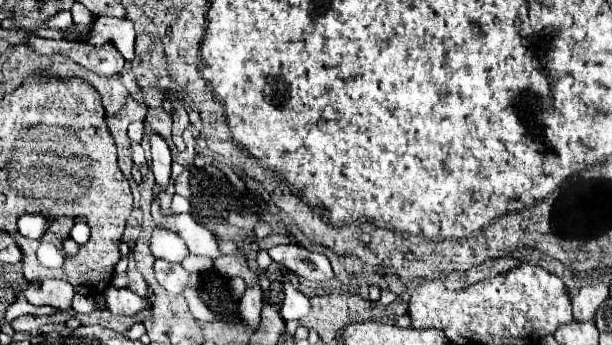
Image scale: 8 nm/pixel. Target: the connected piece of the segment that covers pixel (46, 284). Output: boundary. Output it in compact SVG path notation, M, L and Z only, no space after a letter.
M40 278L36 282L26 282L20 294L32 304L32 306L54 306L58 310L70 310L74 288L66 280L58 278Z

